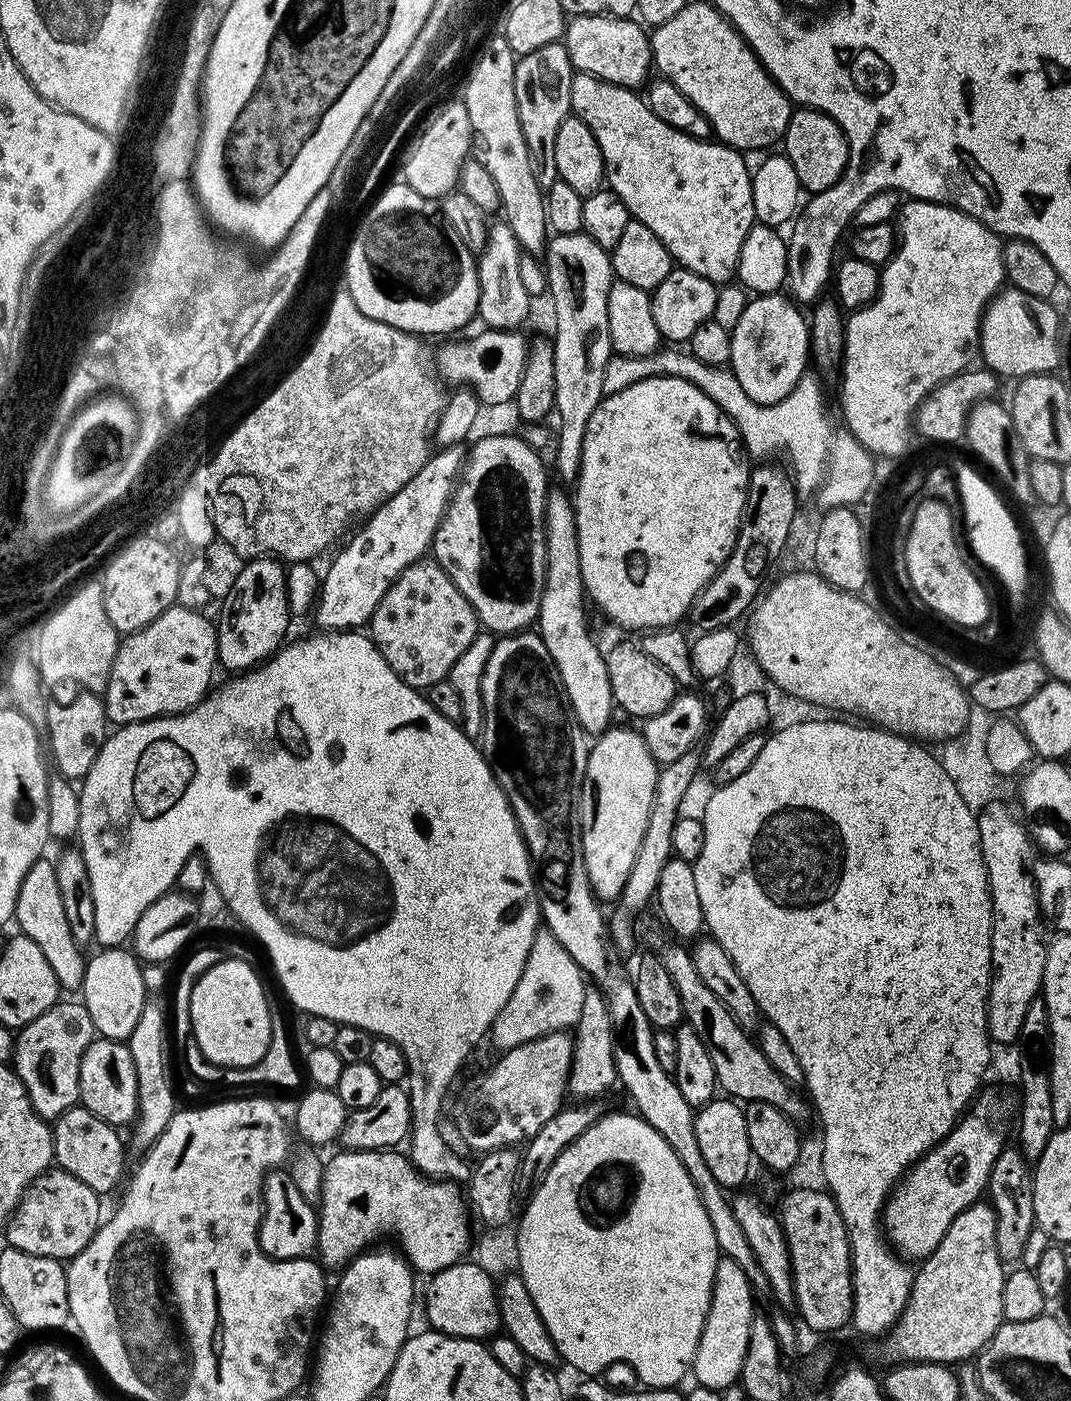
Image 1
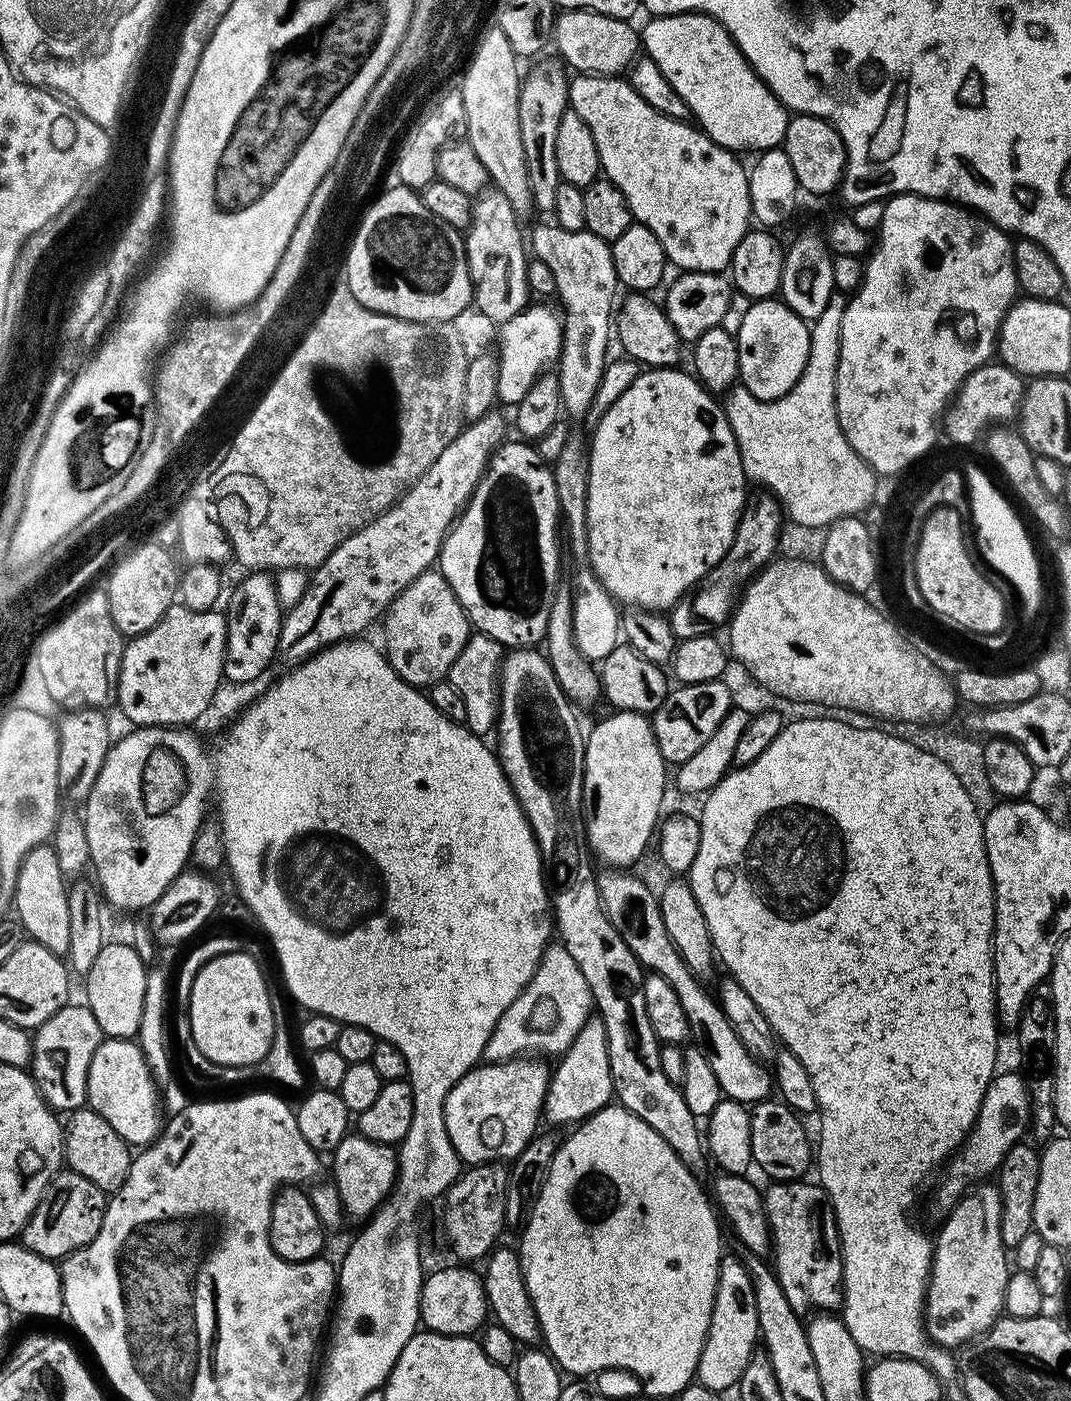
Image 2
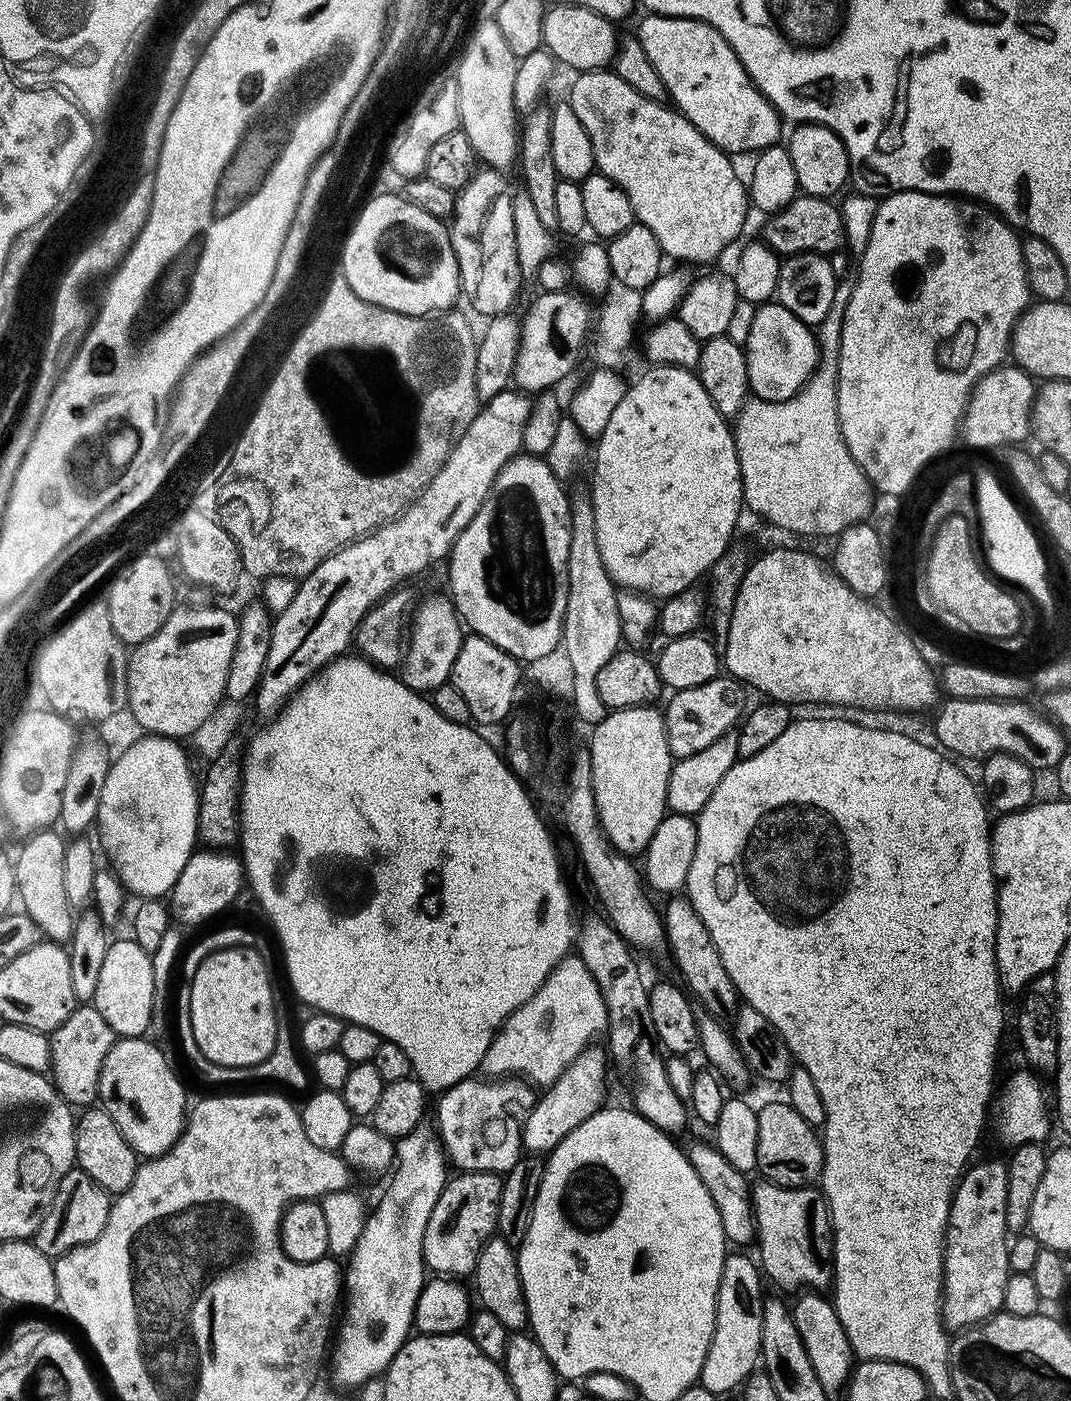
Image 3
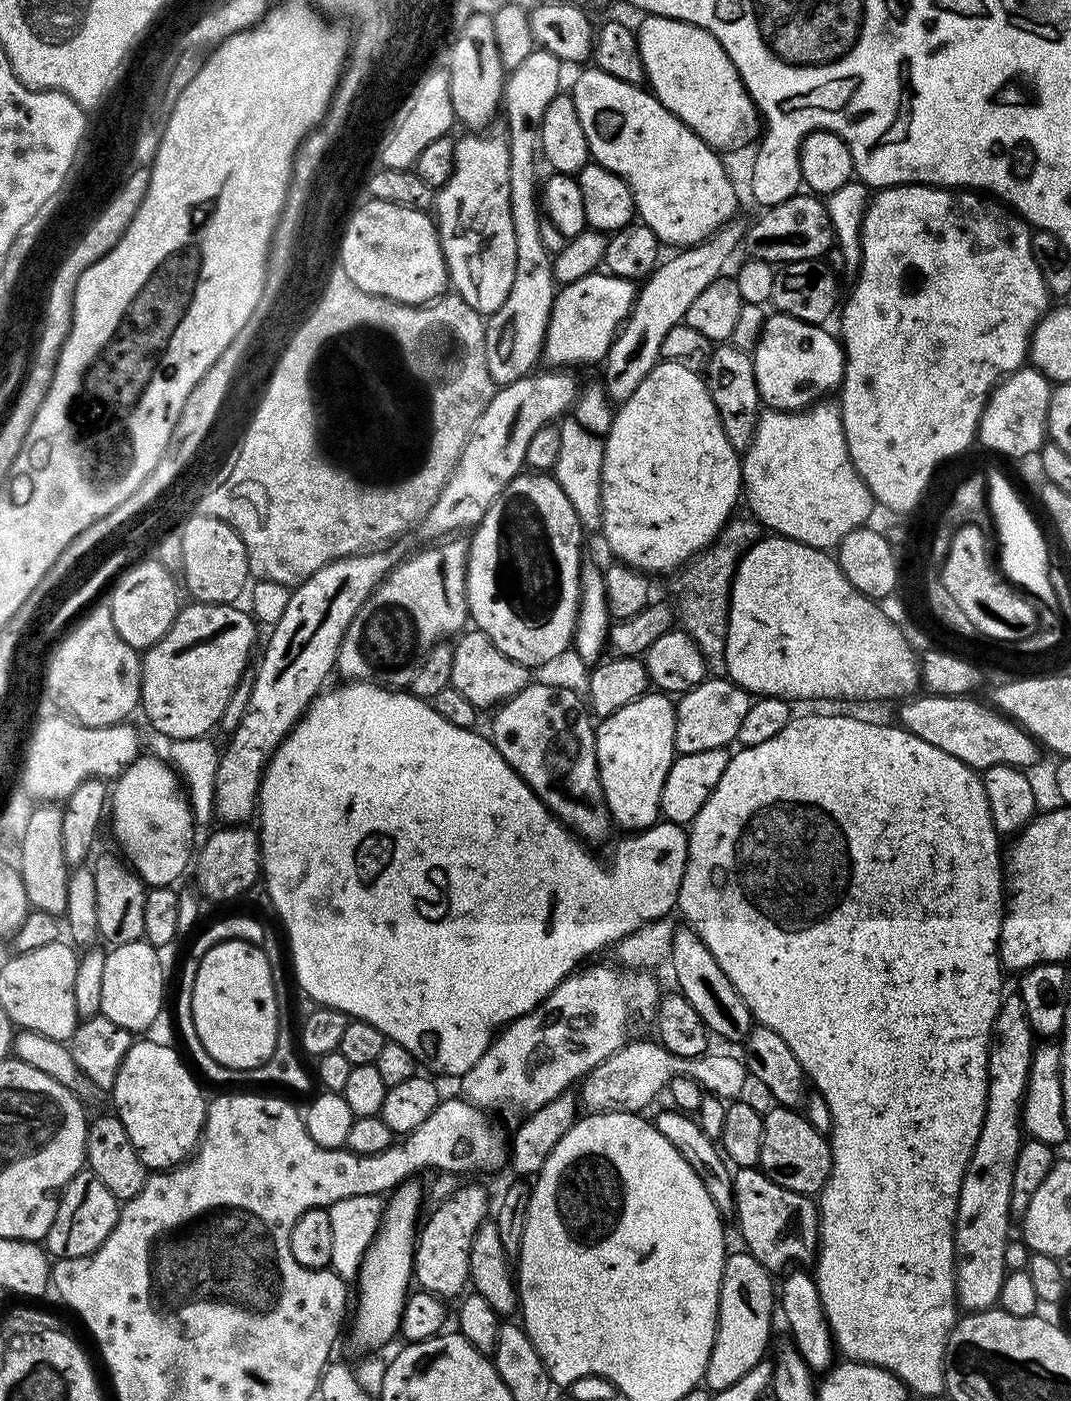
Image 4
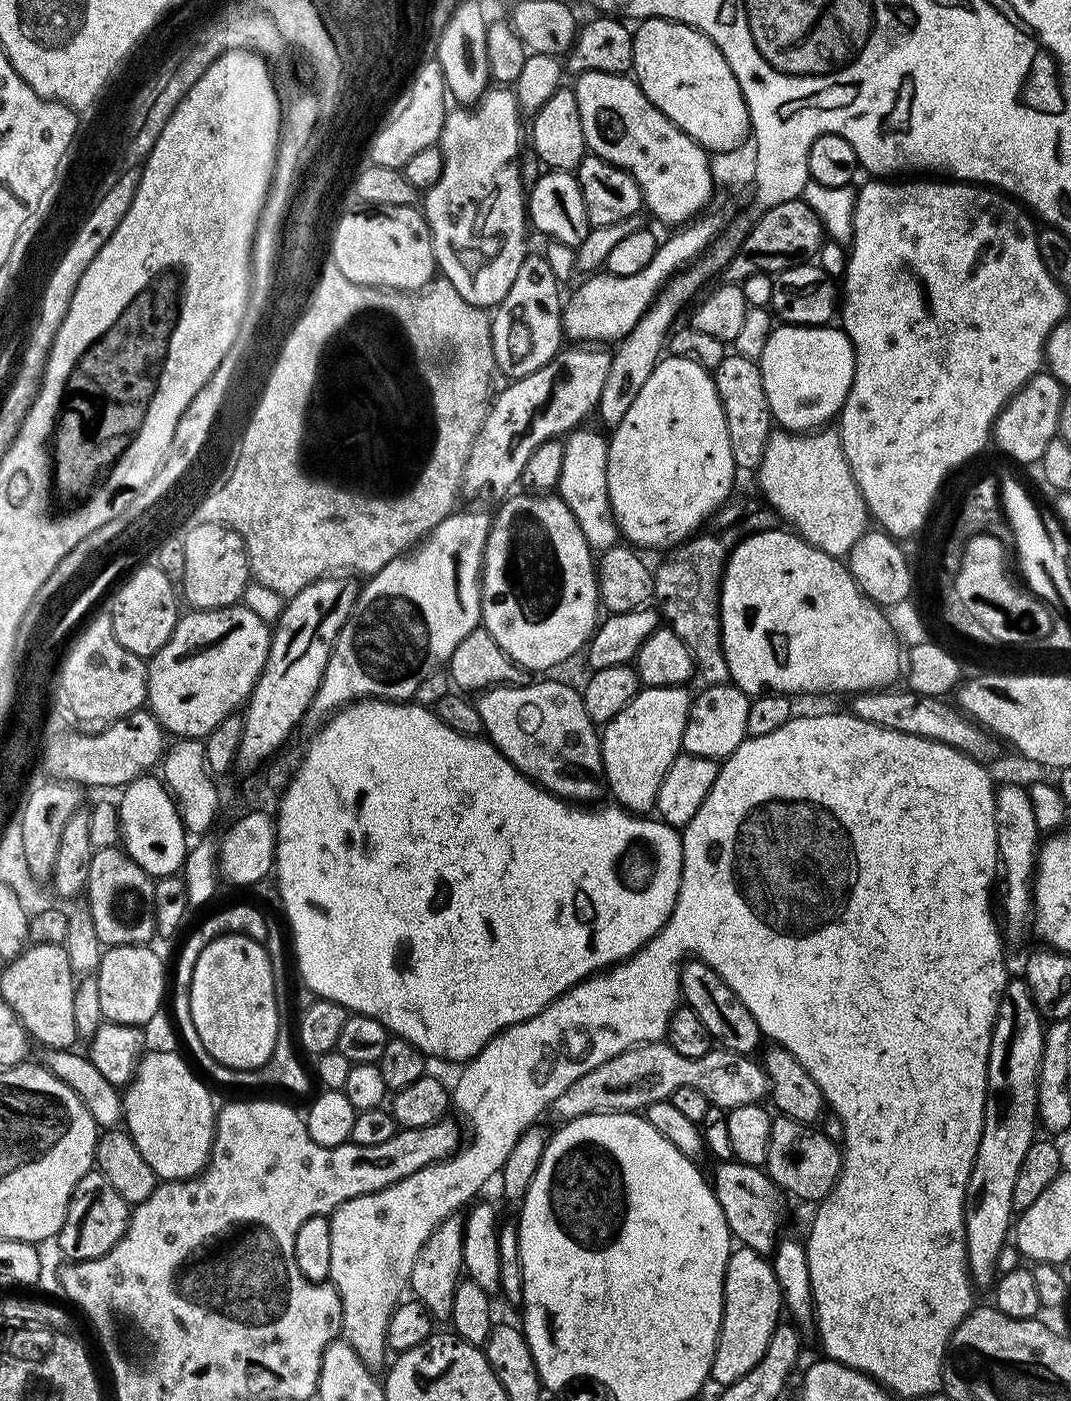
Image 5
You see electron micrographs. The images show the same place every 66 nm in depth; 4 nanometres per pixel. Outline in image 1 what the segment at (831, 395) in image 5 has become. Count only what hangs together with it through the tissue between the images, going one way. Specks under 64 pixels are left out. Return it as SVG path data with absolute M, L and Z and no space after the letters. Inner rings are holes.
M760 294L749 299L738 326L730 329L730 367L742 390L759 404L777 404L806 375L810 364L810 324L787 295Z

